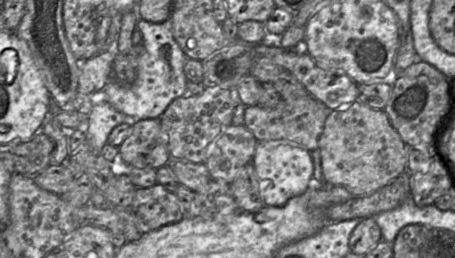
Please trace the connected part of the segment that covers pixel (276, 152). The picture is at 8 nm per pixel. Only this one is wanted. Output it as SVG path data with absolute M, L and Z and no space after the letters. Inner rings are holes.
M287 140L258 141L252 164L259 180L261 197L268 206L284 206L289 199L303 194L313 184L311 152Z

